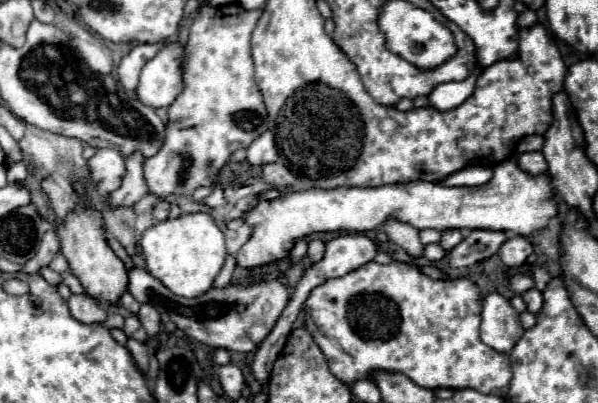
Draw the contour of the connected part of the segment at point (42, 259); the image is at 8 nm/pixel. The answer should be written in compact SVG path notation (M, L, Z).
M46 231L42 241L40 241L40 249L38 253L24 265L24 273L38 273L40 267L46 267L54 255L60 251L60 241L58 241L58 235L54 235L54 231Z

